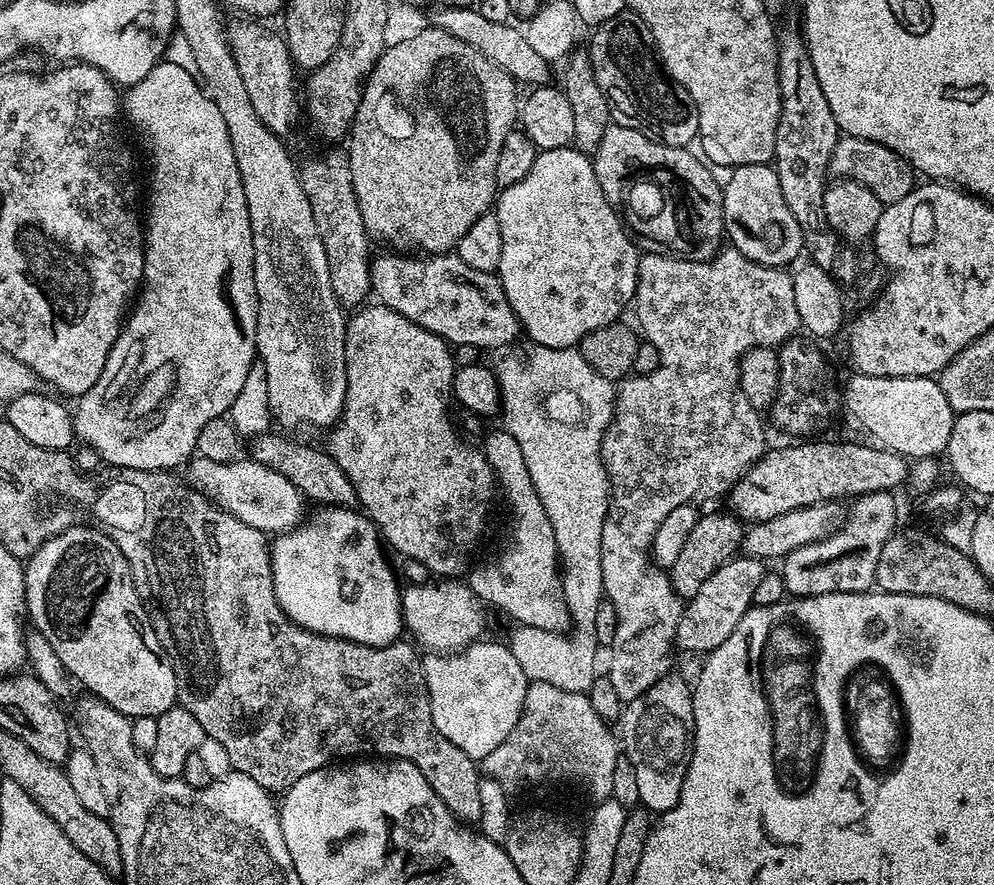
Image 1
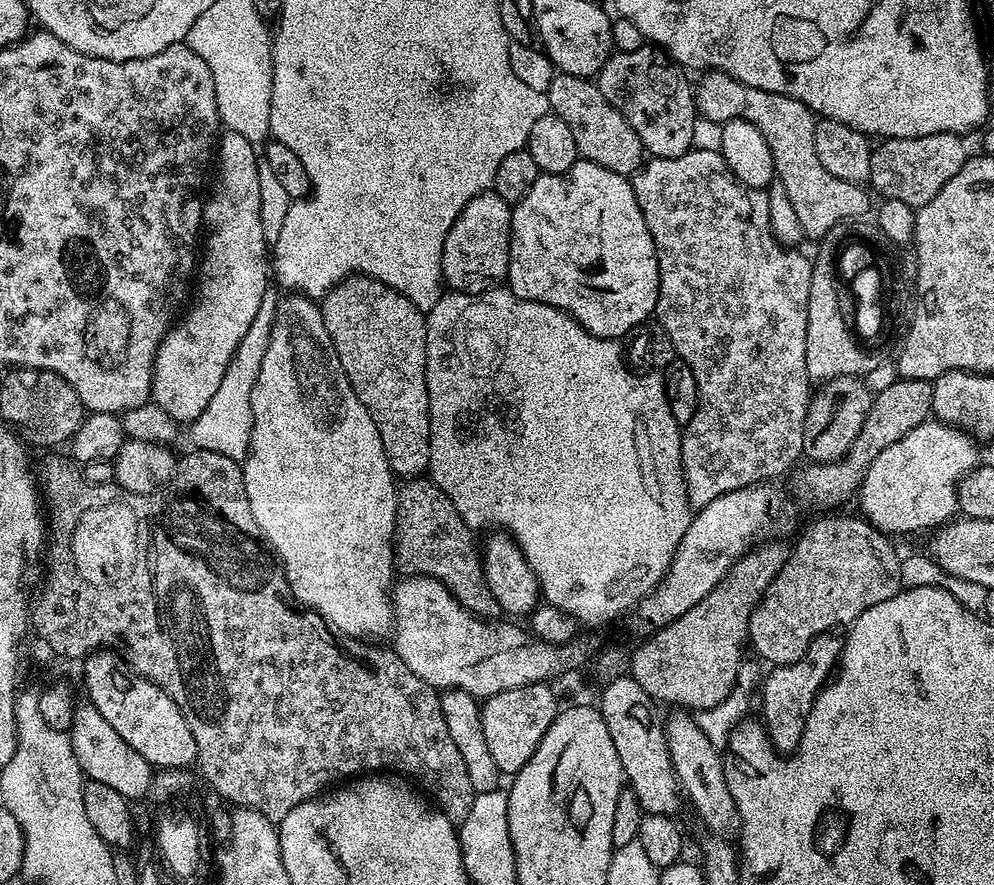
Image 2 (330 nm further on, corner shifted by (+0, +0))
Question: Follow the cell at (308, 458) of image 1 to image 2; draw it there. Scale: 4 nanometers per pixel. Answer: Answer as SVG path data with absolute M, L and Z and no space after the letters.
M412 478L408 484L399 489L398 507L396 510L396 535L394 537L394 555L396 558L395 571L401 577L405 576L429 576L435 580L441 580L454 594L454 598L466 610L470 610L475 616L481 618L492 618L500 612L500 606L494 594L490 592L490 586L484 577L483 562L481 560L481 549L472 541L473 529L466 526L462 514L454 510L454 502L442 494L442 490L433 484L428 478Z

